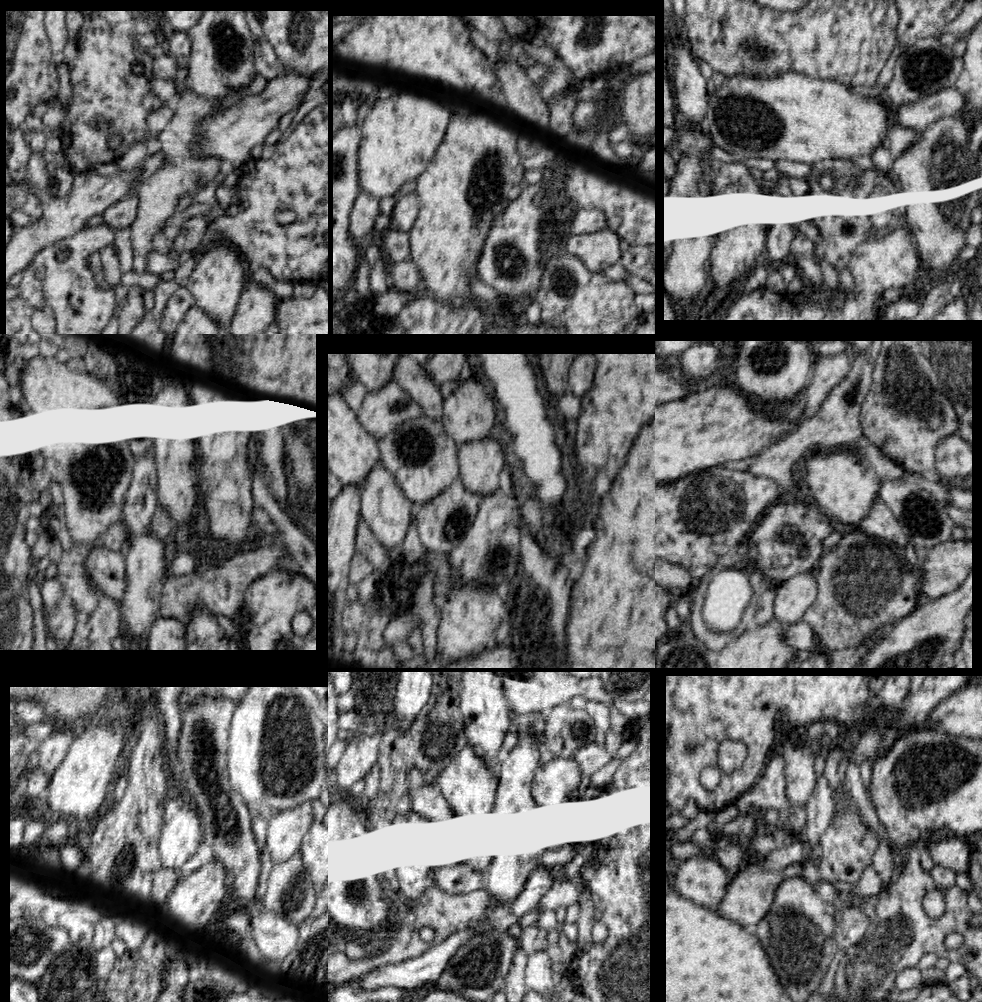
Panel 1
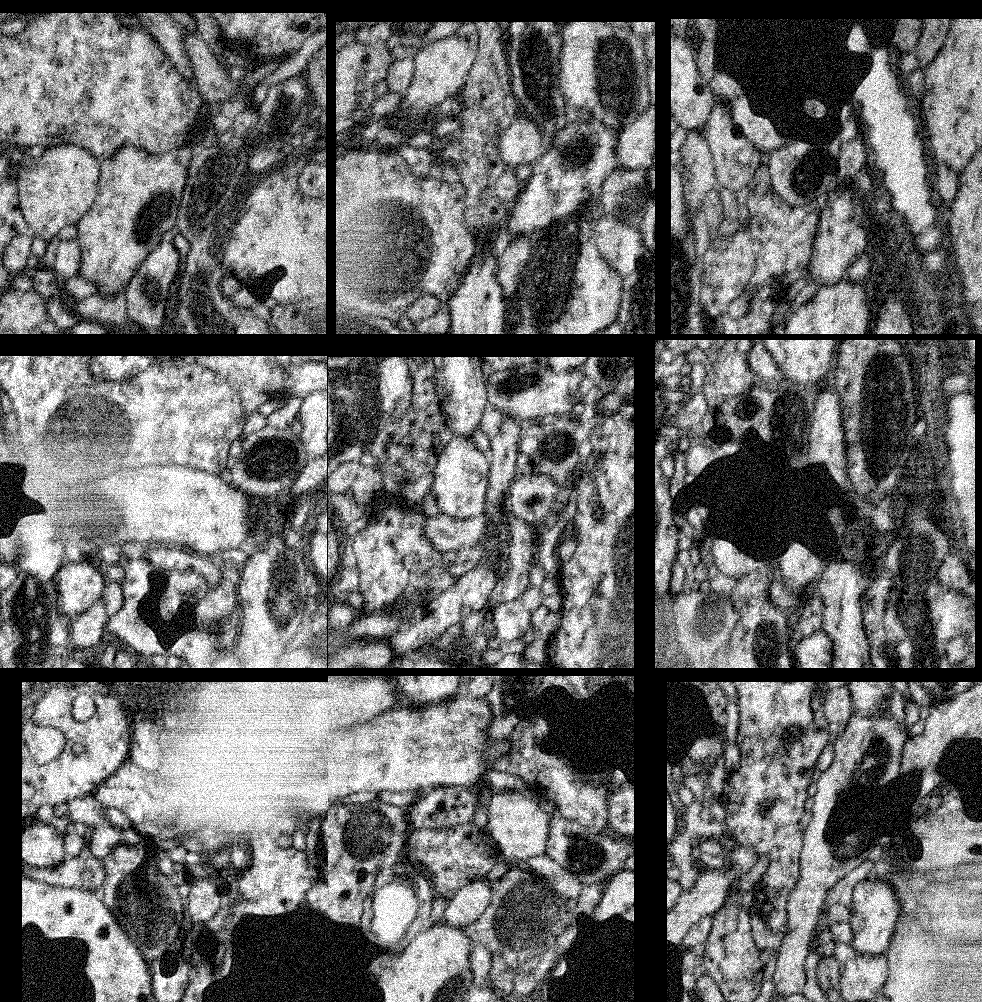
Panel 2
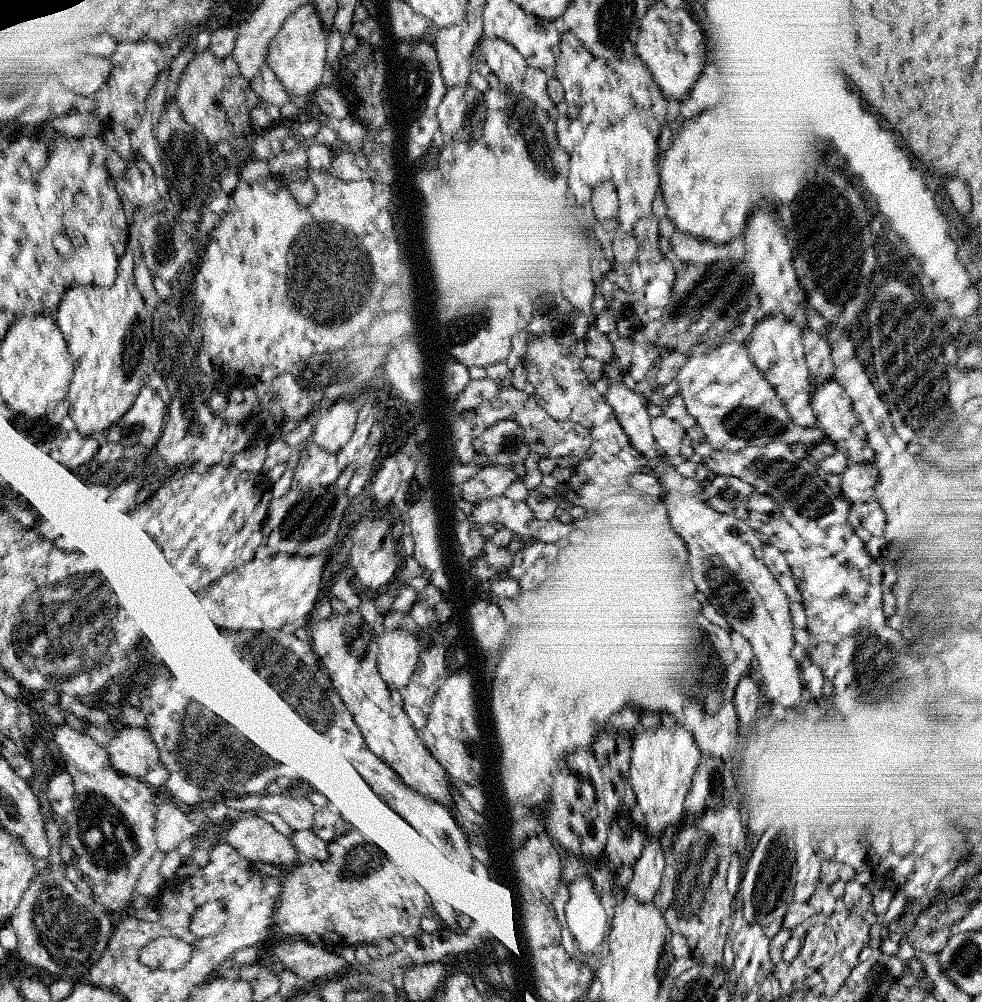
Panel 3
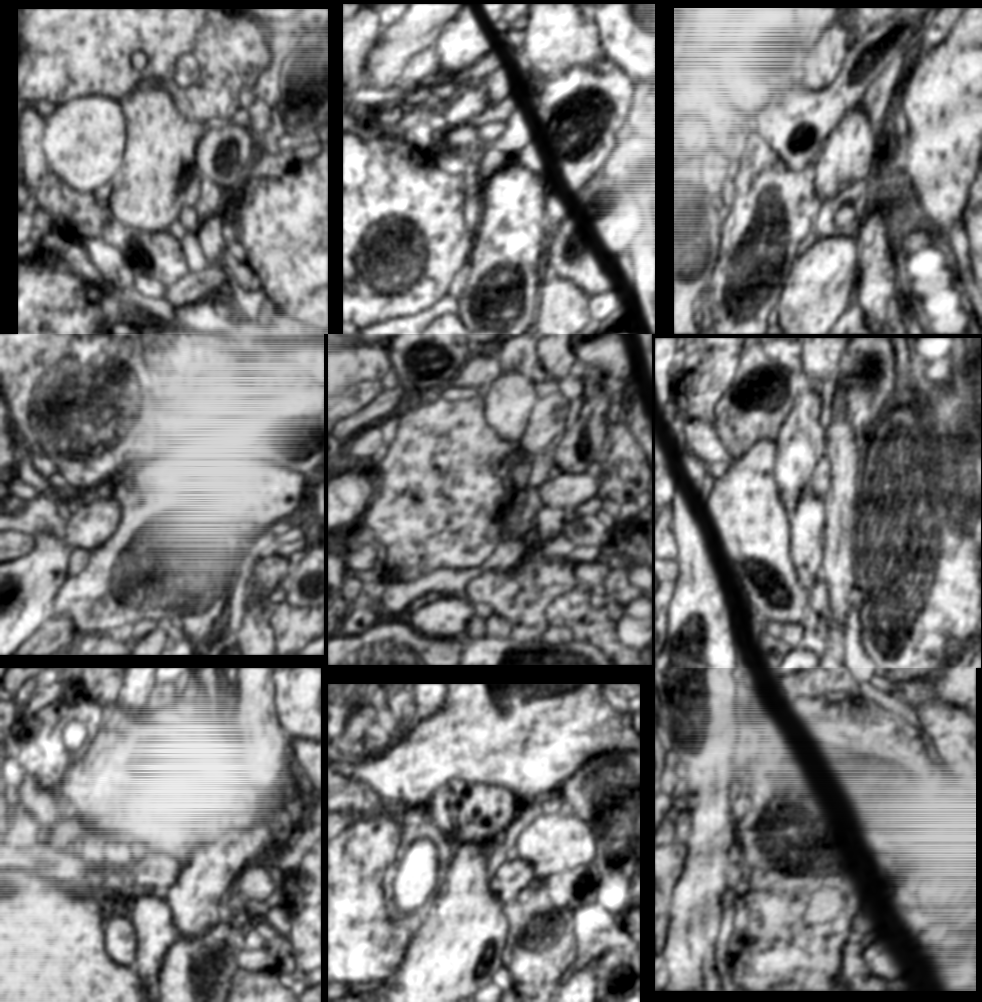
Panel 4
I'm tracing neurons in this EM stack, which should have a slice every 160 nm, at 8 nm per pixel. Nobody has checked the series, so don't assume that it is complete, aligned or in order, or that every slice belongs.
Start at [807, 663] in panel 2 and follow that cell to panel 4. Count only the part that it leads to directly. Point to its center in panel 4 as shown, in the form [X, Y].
[799, 667]

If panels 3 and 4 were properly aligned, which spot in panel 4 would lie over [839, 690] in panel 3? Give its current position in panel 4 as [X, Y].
[756, 824]

